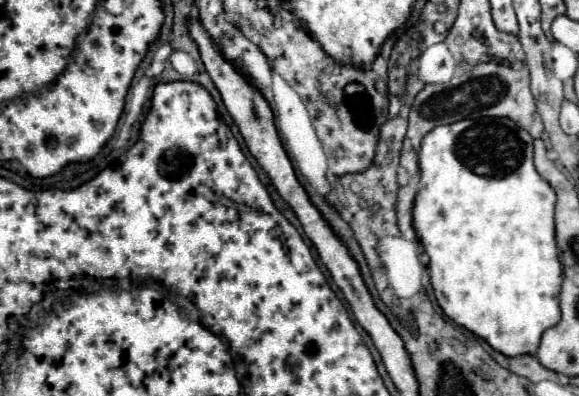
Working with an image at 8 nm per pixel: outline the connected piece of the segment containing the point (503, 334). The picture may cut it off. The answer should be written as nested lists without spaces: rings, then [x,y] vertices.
[[[464,119],[464,121],[452,123],[452,125],[440,125],[440,127],[432,129],[422,139],[420,189],[416,193],[414,207],[412,207],[412,227],[414,227],[416,235],[420,237],[424,251],[430,257],[428,271],[430,271],[430,283],[432,283],[436,301],[454,323],[458,323],[458,325],[466,327],[468,331],[472,331],[474,335],[482,337],[492,349],[496,349],[508,357],[516,357],[516,355],[524,355],[524,353],[534,355],[540,345],[542,333],[560,321],[558,295],[560,295],[560,285],[562,285],[562,265],[558,259],[558,247],[556,247],[556,239],[554,239],[554,203],[556,203],[554,189],[544,179],[540,179],[538,171],[534,169],[530,133],[520,129],[510,119],[486,119],[486,121]]]

